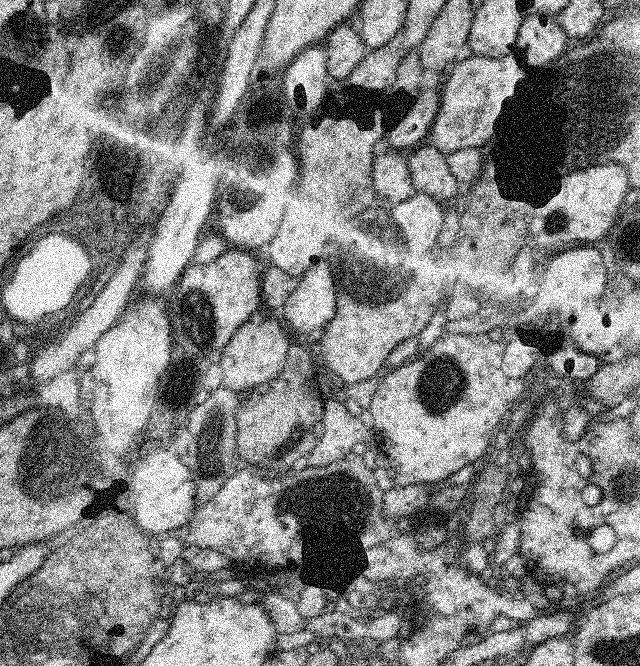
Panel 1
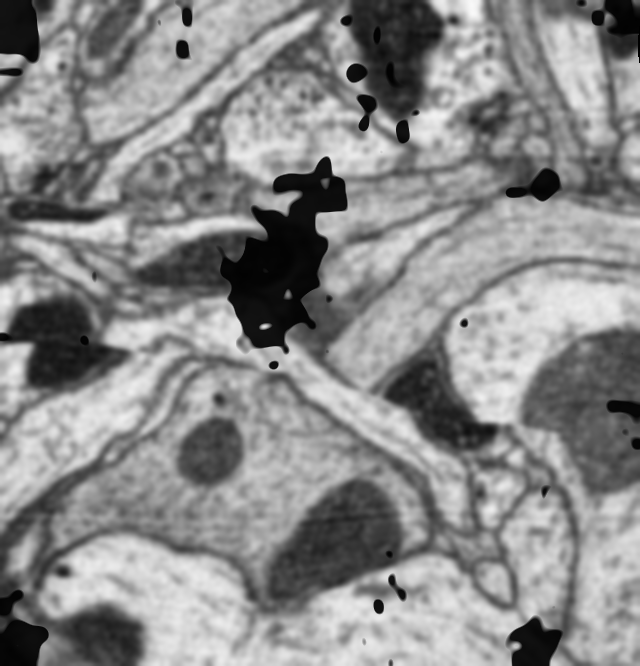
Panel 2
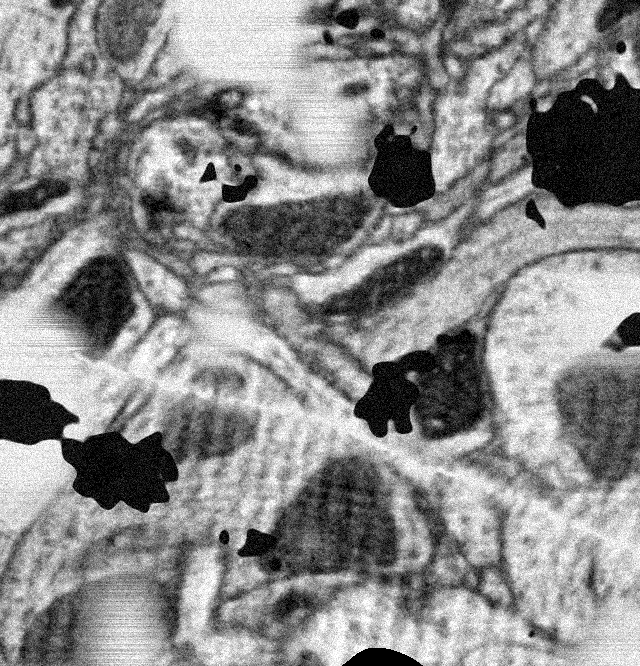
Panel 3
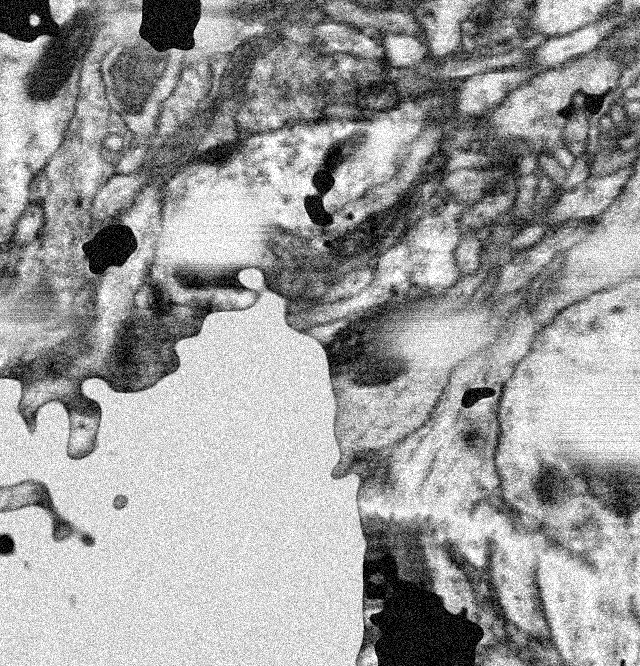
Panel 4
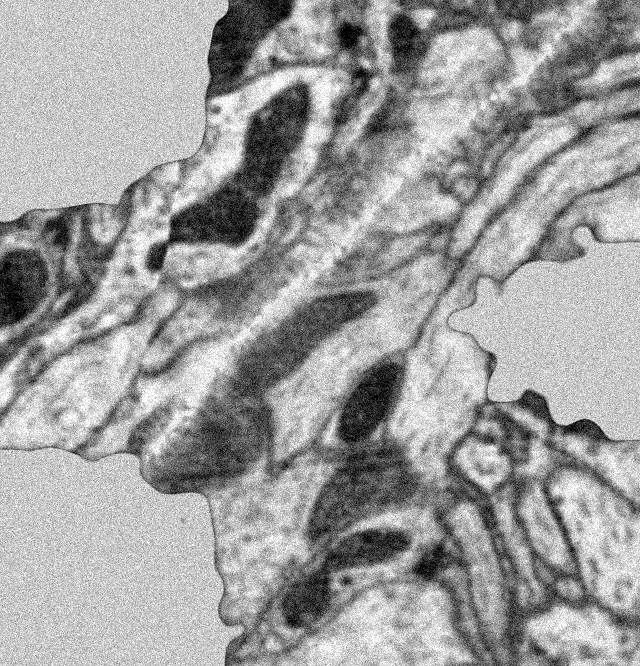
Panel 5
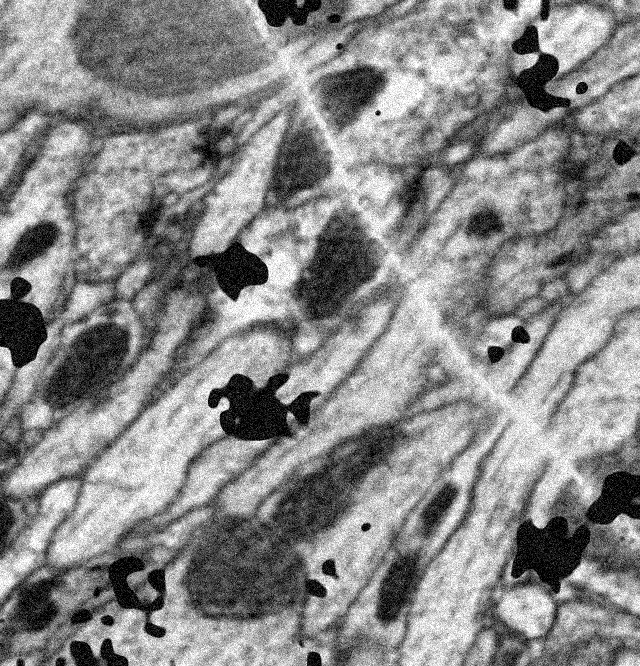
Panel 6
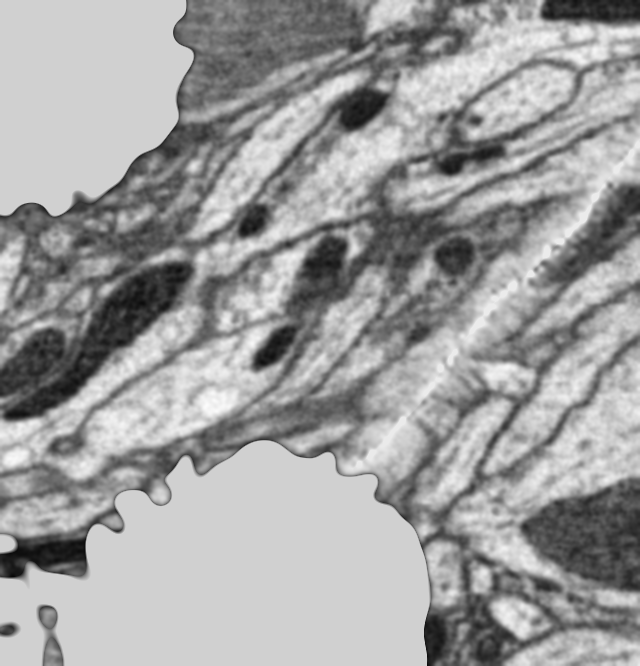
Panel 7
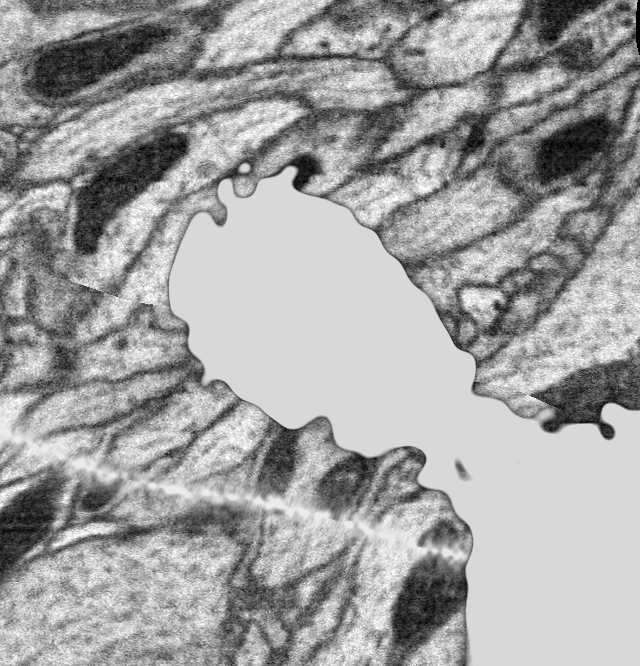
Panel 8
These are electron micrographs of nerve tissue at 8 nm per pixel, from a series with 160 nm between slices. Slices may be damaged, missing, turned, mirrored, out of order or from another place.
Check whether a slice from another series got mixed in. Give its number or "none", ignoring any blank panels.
1

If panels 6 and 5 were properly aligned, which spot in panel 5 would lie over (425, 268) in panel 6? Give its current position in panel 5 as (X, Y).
(366, 166)

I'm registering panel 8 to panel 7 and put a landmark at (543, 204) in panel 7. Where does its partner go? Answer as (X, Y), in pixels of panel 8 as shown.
(535, 108)

